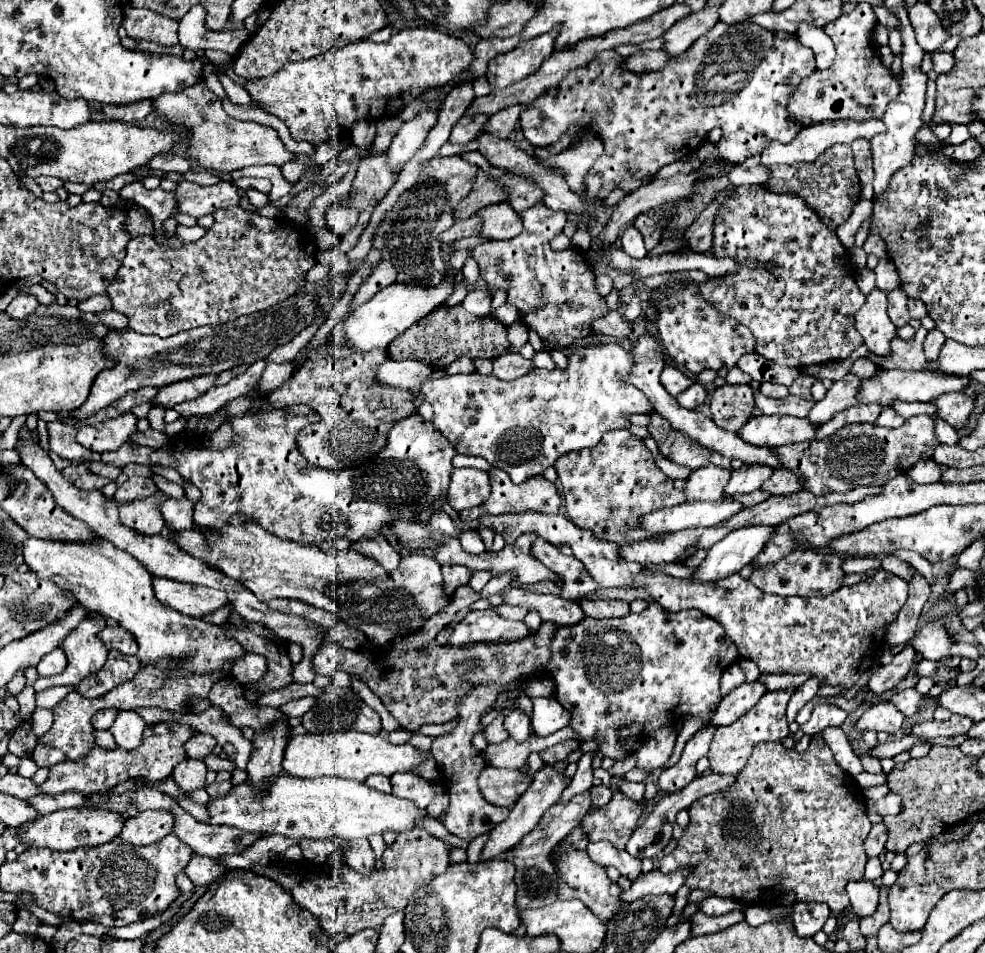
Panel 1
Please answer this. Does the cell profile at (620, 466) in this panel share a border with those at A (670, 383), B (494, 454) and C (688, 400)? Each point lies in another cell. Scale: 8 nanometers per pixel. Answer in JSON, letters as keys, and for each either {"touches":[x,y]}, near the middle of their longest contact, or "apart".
{"A":"apart","B":{"touches":[589,447]},"C":"apart"}

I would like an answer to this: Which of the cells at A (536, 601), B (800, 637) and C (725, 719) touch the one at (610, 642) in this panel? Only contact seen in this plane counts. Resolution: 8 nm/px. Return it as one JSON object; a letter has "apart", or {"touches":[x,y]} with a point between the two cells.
{"A":{"touches":[573,625]},"B":{"touches":[706,615]},"C":{"touches":[713,710]}}

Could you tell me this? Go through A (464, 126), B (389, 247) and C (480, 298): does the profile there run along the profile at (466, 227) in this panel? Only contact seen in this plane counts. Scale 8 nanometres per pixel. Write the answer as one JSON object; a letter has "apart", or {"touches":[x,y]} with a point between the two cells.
{"A":"apart","B":{"touches":[444,231]},"C":"apart"}

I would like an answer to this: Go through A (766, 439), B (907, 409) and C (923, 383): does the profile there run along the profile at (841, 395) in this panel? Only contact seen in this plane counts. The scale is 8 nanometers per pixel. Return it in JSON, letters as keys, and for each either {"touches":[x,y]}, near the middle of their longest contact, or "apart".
{"A":{"touches":[812,422]},"B":"apart","C":{"touches":[859,391]}}

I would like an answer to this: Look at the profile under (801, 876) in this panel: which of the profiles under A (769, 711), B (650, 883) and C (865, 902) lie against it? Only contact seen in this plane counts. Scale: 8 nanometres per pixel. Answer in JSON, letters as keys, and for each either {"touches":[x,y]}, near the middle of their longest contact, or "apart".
{"A":{"touches":[752,750]},"B":{"touches":[675,869]},"C":{"touches":[847,891]}}

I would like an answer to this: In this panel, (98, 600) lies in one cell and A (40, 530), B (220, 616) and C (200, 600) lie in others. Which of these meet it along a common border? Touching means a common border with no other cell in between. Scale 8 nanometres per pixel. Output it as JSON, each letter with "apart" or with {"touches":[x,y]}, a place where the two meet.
{"A":{"touches":[63,542]},"B":{"touches":[209,622]},"C":{"touches":[167,605]}}

